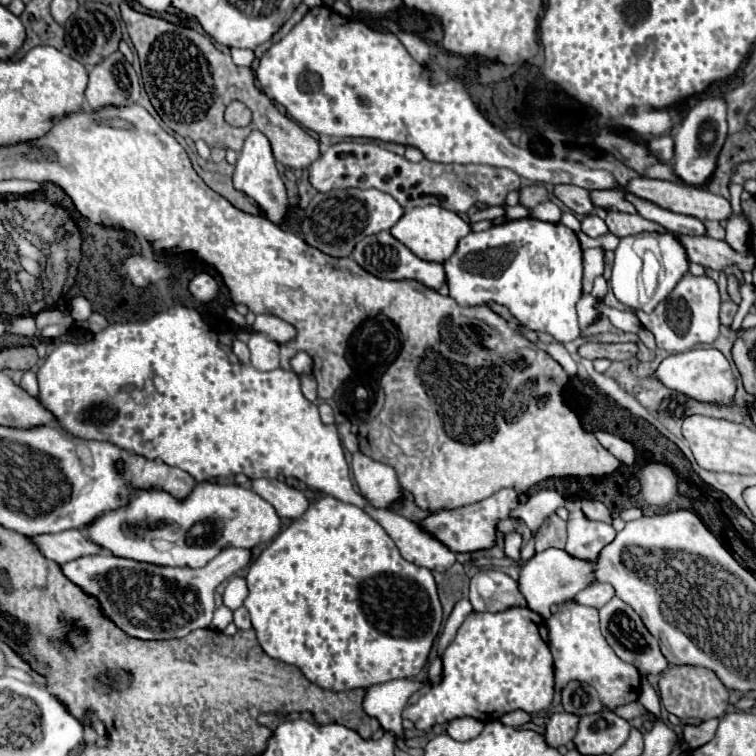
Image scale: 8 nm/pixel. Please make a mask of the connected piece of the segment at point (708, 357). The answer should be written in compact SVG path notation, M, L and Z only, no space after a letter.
M713 347L691 349L685 353L671 355L659 365L655 375L659 375L661 383L665 383L667 387L703 403L731 403L731 395L735 395L735 379L731 375L729 361L723 357L721 351Z

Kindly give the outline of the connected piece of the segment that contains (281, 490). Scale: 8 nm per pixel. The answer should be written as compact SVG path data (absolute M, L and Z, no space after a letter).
M253 479L251 489L269 501L283 519L297 519L309 507L307 497L299 489L293 489L279 479Z

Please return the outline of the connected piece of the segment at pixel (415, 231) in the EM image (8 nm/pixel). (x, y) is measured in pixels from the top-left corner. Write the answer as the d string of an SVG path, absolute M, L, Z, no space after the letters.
M427 205L427 207L415 207L405 211L405 215L391 227L391 235L399 239L403 245L407 245L419 259L445 263L455 251L461 237L465 237L471 231L469 223L463 221L457 213L443 209L439 205Z

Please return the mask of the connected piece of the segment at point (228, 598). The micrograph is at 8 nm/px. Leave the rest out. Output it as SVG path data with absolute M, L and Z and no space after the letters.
M233 577L223 591L223 605L229 607L231 611L235 611L243 605L247 595L249 595L249 589L245 583L245 577Z

